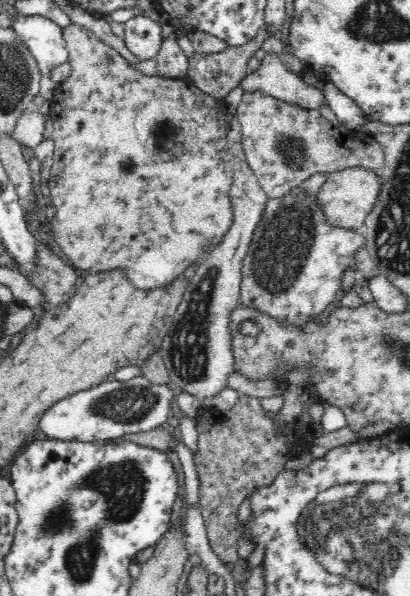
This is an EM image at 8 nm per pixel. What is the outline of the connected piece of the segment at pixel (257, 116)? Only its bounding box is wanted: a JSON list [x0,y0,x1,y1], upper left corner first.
[236,89,386,197]

